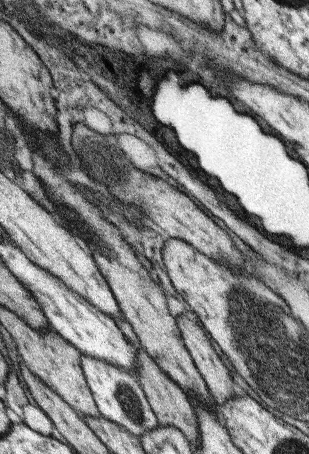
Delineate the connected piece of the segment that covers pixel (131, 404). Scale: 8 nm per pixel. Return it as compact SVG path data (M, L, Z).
M82 354L82 368L85 371L91 391L94 392L99 412L103 416L124 427L137 437L147 430L155 428L158 421L155 421L143 393L139 389L139 379L135 374L87 354Z

